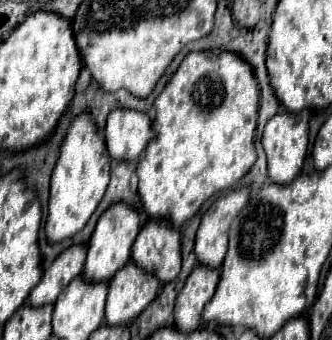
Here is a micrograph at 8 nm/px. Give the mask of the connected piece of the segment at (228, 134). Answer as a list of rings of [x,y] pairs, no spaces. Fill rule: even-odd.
[[[211,51],[189,53],[163,93],[155,99],[155,139],[145,149],[135,171],[139,179],[137,193],[145,211],[153,219],[169,219],[175,227],[183,227],[183,223],[189,221],[211,195],[233,187],[257,159],[253,145],[257,113],[259,87],[249,63],[229,51],[221,51],[213,57]]]

